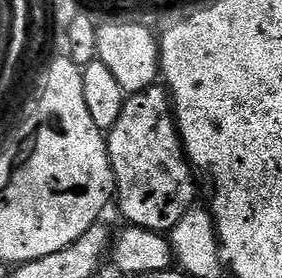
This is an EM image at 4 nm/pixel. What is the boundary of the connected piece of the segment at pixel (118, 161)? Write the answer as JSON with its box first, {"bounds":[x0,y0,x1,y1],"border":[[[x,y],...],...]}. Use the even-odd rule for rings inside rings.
{"bounds":[106,83,196,235],"border":[[[156,83],[150,89],[129,94],[120,111],[120,119],[116,119],[116,123],[108,131],[106,146],[114,168],[116,209],[118,205],[123,222],[163,235],[169,234],[196,201],[194,199],[196,173],[186,156],[186,150],[182,147],[182,136],[178,134],[178,123],[174,120],[174,107],[169,92],[161,84]]]}

